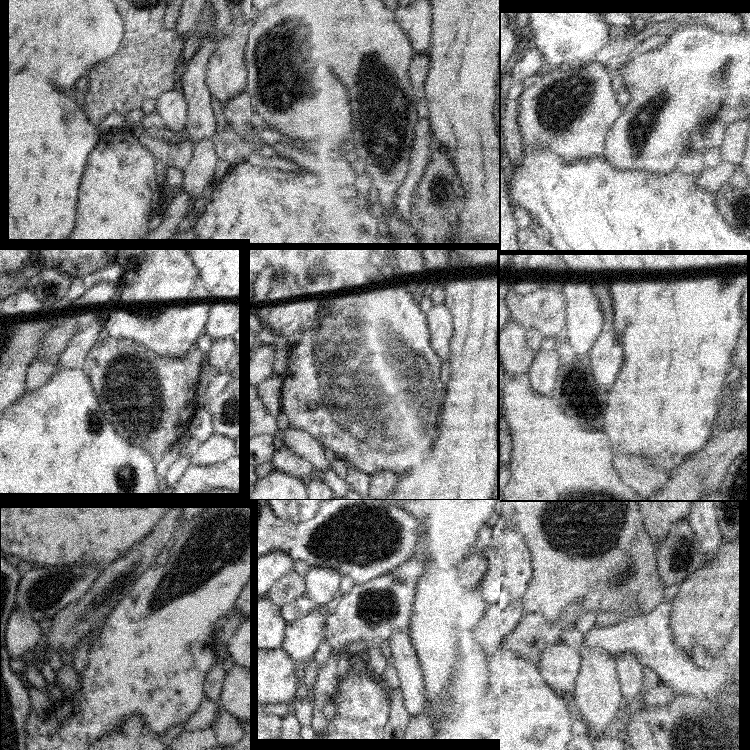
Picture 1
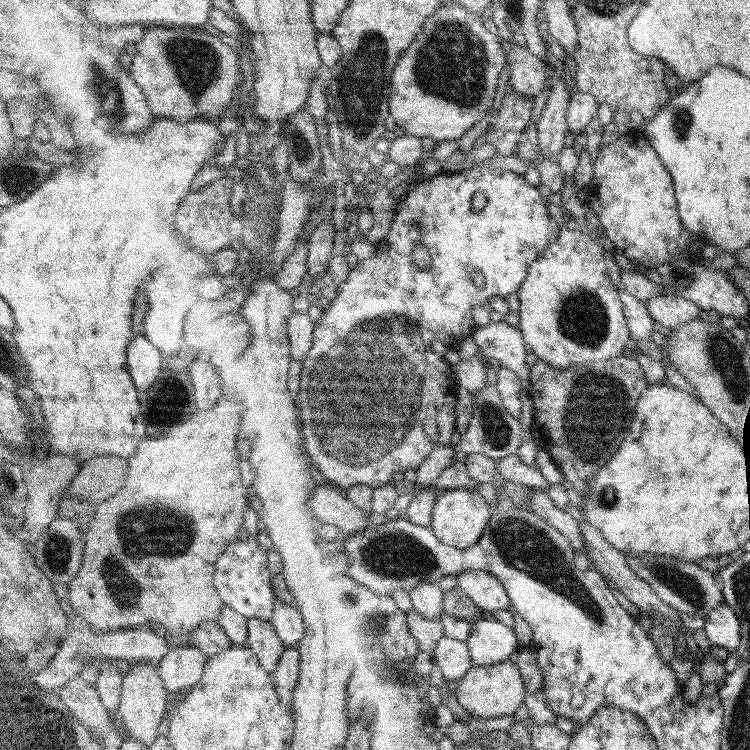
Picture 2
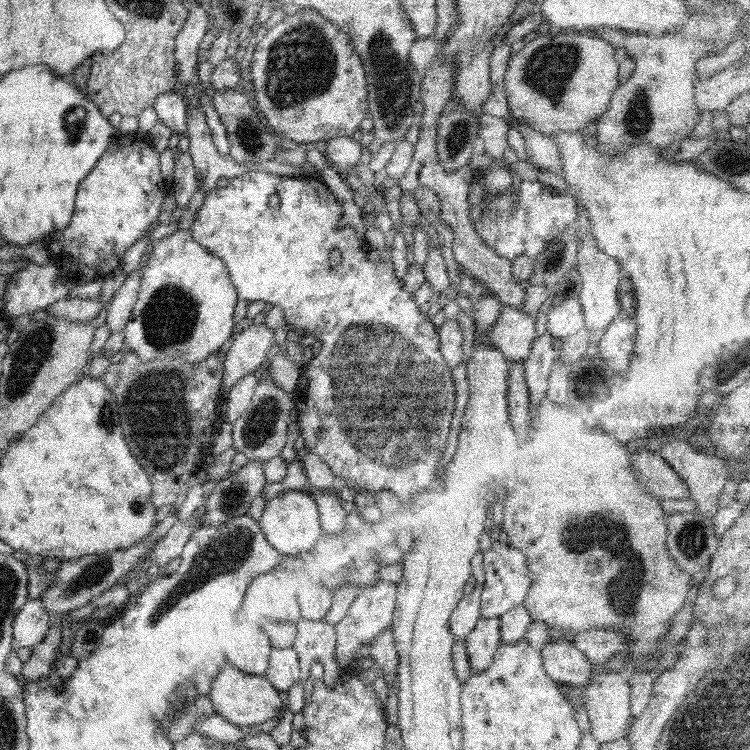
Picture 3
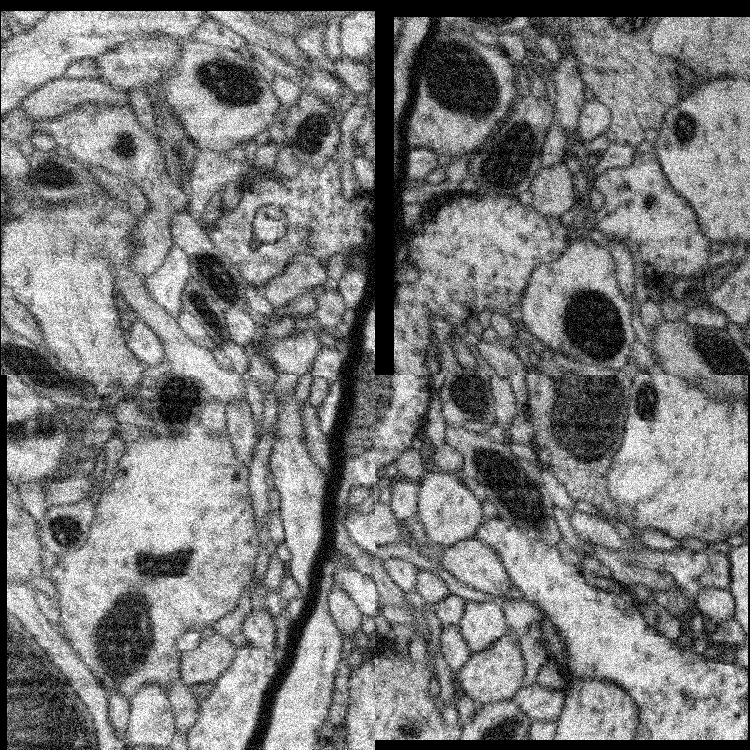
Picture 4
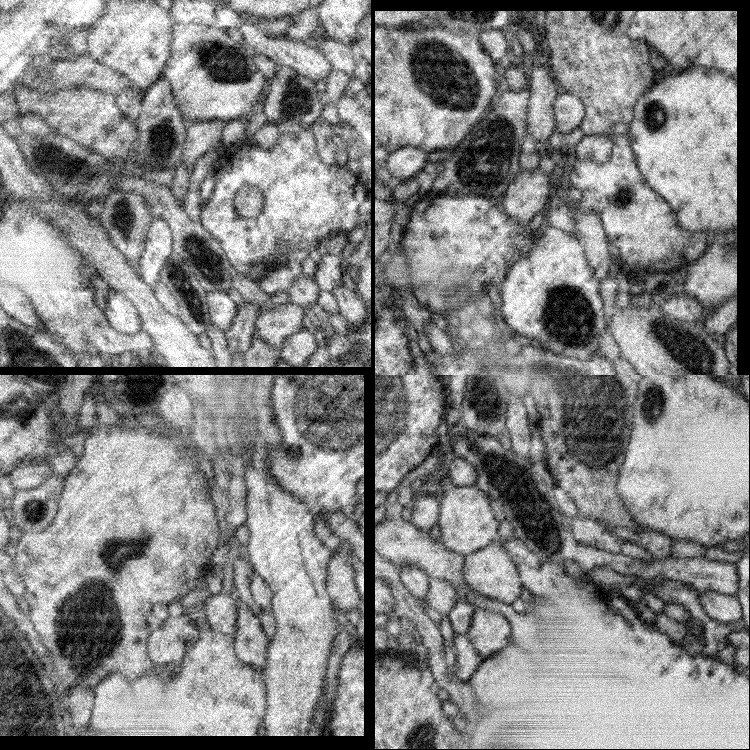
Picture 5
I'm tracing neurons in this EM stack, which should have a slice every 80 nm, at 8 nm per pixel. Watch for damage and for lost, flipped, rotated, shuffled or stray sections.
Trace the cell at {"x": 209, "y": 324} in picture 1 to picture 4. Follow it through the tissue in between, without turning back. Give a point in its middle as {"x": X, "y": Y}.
{"x": 508, "y": 367}

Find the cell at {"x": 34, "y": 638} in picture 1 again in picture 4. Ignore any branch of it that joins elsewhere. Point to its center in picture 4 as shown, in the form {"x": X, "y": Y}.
{"x": 716, "y": 605}

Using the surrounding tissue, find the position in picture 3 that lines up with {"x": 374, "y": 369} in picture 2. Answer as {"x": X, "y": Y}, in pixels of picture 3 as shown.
{"x": 377, "y": 373}

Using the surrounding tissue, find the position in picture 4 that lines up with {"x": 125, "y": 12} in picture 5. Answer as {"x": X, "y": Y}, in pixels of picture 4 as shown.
{"x": 139, "y": 33}

